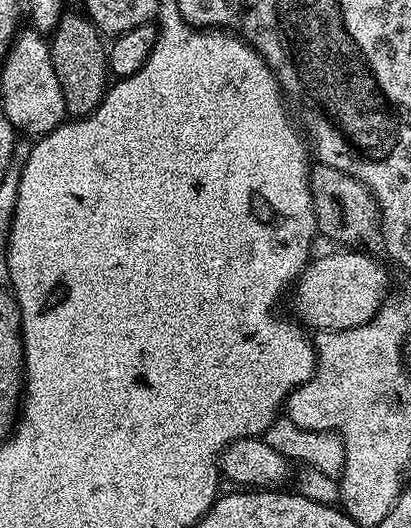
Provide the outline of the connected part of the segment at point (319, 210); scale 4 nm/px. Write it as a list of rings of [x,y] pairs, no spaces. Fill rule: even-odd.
[[[320,163],[308,172],[308,188],[312,194],[312,203],[316,207],[316,226],[319,234],[333,239],[336,245],[360,245],[368,234],[378,227],[378,208],[376,199],[354,177]]]

